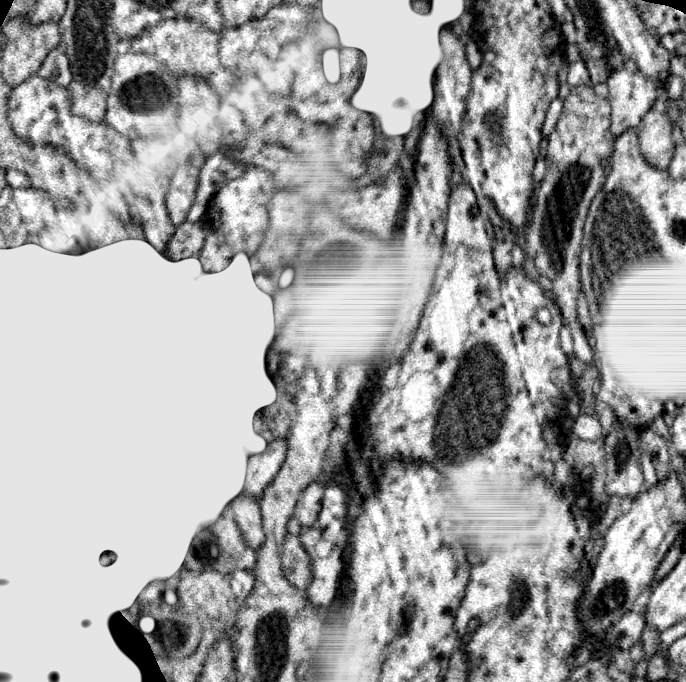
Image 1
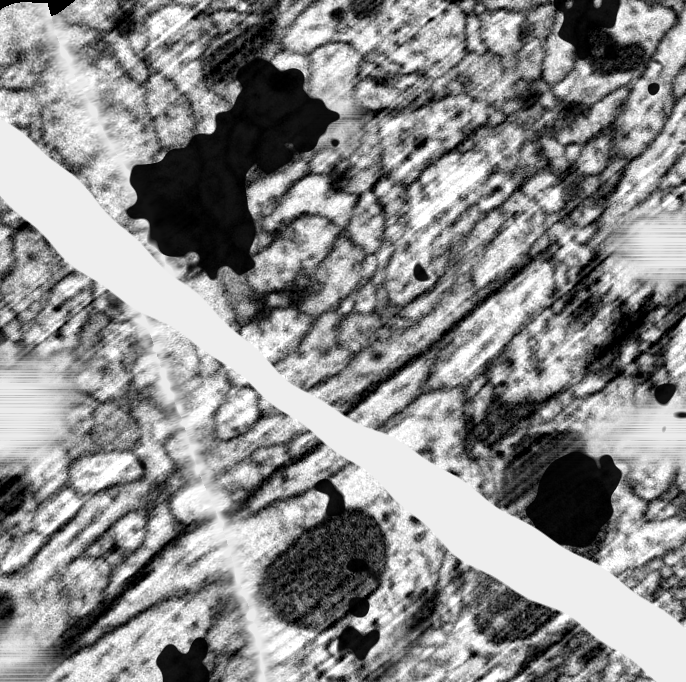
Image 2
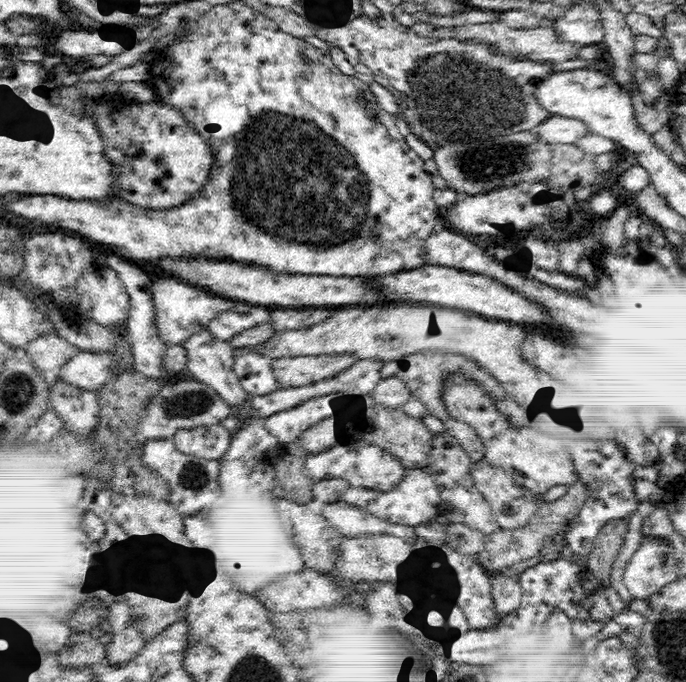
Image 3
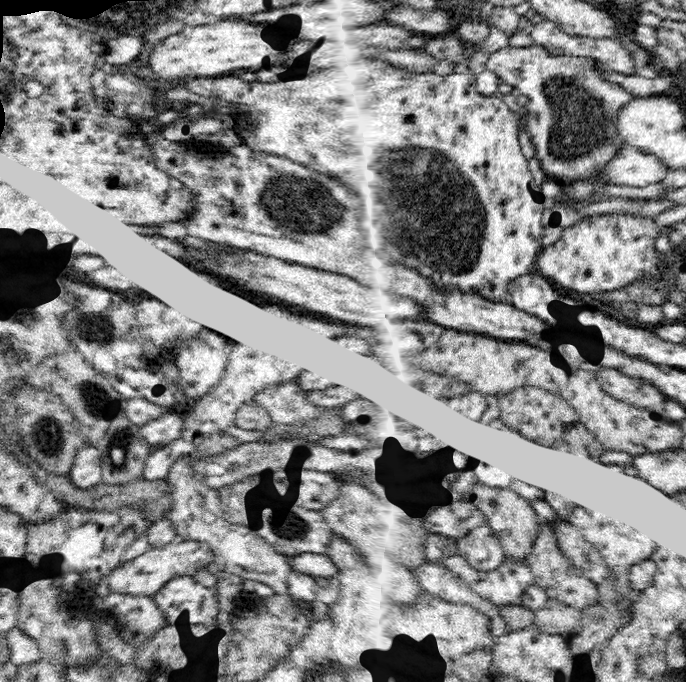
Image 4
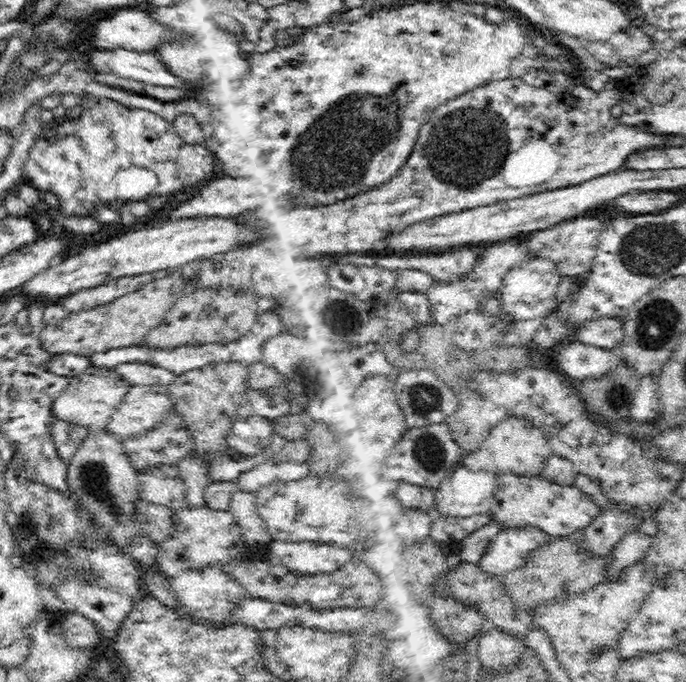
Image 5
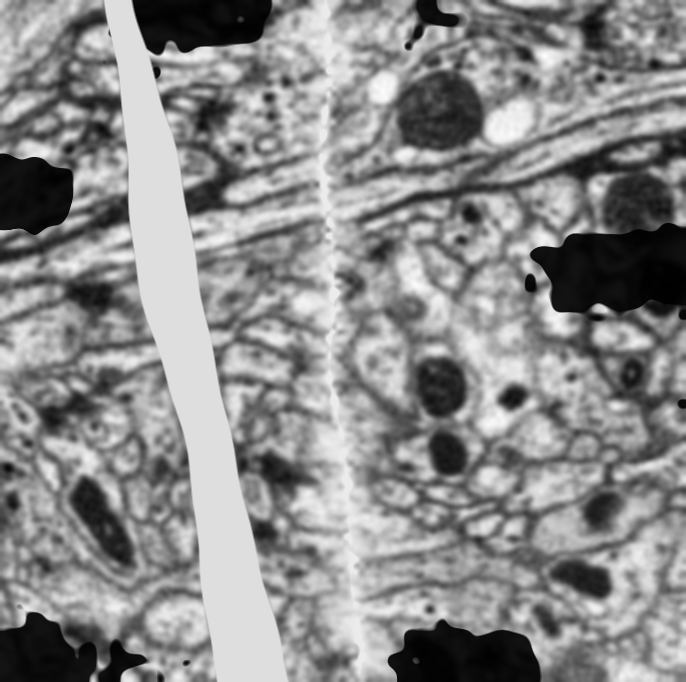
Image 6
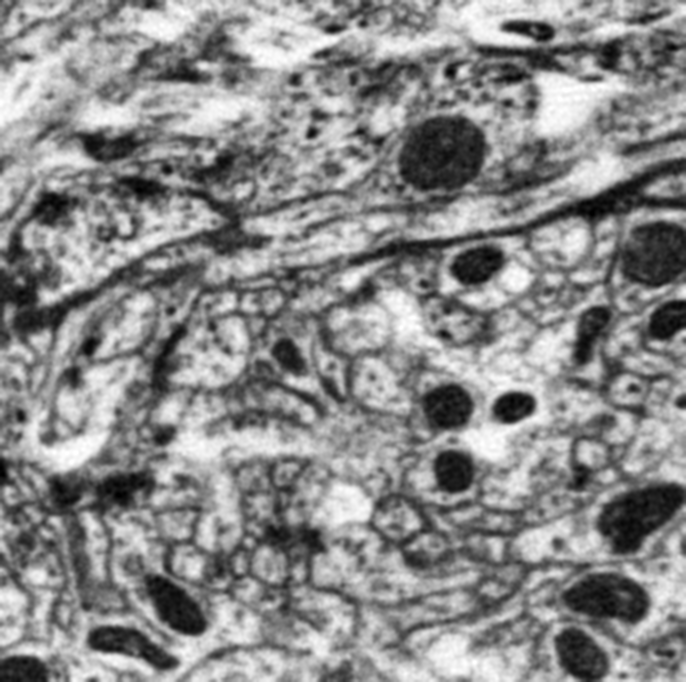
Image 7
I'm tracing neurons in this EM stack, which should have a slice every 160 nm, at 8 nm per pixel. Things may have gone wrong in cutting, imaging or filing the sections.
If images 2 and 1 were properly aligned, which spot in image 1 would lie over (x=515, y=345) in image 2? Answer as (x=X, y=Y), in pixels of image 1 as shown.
(x=480, y=130)

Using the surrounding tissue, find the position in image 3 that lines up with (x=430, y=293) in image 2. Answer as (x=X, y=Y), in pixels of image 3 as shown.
(x=458, y=361)

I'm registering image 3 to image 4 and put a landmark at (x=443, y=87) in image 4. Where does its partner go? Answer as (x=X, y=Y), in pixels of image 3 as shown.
(x=316, y=51)

